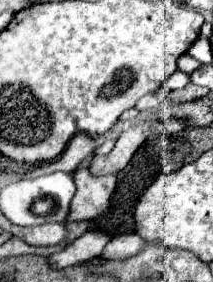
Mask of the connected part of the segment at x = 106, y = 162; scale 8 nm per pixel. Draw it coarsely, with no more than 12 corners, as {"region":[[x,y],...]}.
{"region":[[179,119],[141,121],[123,131],[109,155],[95,155],[93,175],[125,169],[143,141],[187,125]]}

